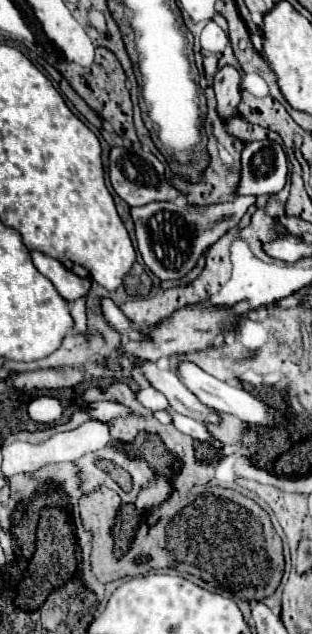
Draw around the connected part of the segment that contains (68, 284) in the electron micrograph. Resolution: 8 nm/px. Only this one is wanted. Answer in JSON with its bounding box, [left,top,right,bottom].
[31,252,91,302]

